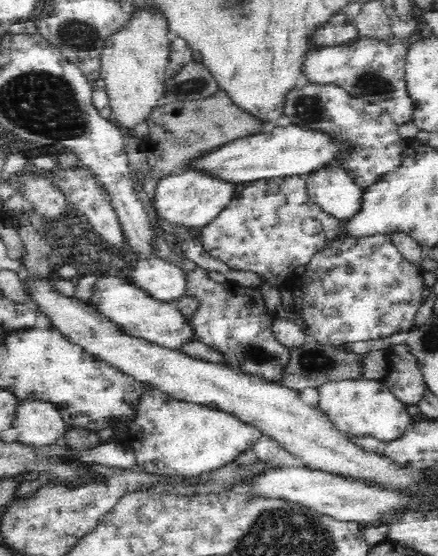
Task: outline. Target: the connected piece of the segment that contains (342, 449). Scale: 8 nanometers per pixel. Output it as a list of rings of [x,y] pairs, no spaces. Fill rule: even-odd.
[[[51,279],[40,282],[28,280],[28,284],[37,308],[52,316],[56,330],[60,330],[67,339],[80,345],[89,354],[120,368],[136,380],[152,383],[154,387],[177,399],[206,403],[230,411],[238,419],[254,424],[262,434],[267,434],[282,443],[282,446],[296,453],[298,458],[302,458],[305,466],[312,469],[368,481],[372,479],[392,483],[394,487],[417,487],[415,473],[397,468],[389,460],[375,454],[362,452],[353,442],[347,440],[347,436],[334,428],[325,415],[302,402],[295,390],[236,370],[232,366],[196,359],[184,351],[164,349],[141,338],[128,336],[87,302],[58,294],[52,288]]]

